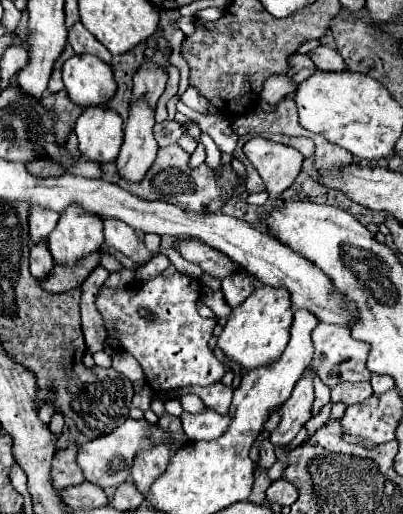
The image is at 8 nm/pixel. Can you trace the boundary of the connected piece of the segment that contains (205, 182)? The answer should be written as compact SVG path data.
M178 145L162 147L158 151L154 165L150 167L150 171L146 173L146 177L140 183L126 183L122 179L118 183L120 183L120 187L128 189L130 193L134 193L140 199L168 201L168 203L184 209L184 211L194 211L194 213L216 213L216 211L220 211L222 205L234 195L234 189L238 187L234 169L230 165L224 165L222 175L210 171L206 165L200 165L198 169L190 169L188 159L190 159L190 155Z

